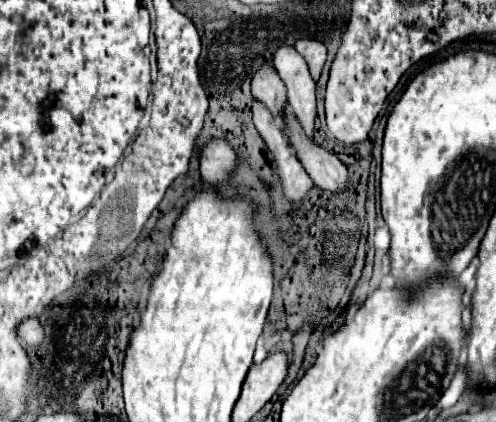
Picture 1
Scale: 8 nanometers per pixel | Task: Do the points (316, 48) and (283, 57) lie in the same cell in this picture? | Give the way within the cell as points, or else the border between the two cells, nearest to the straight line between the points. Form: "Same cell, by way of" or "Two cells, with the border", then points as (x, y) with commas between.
Two cells, with the border (294, 45), (296, 47), (296, 50), (306, 59), (306, 62), (308, 63), (308, 68), (310, 69), (310, 74), (312, 75), (312, 78), (317, 82)

